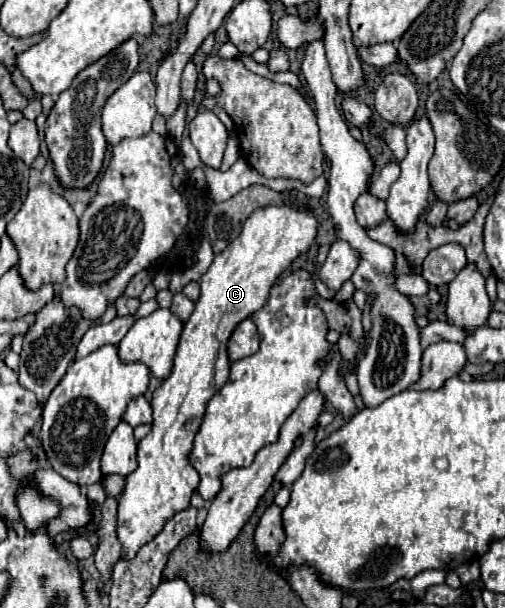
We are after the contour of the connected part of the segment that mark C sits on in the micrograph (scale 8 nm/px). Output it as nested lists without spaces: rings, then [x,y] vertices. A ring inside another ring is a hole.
[[[286,204],[286,206],[268,206],[262,210],[256,210],[244,226],[240,236],[226,246],[224,252],[214,256],[212,266],[200,280],[200,298],[196,302],[196,308],[188,322],[184,324],[184,330],[180,334],[180,344],[174,356],[174,366],[172,374],[162,380],[162,384],[154,390],[152,394],[152,410],[154,410],[154,420],[150,424],[150,432],[138,442],[138,468],[126,476],[124,490],[118,496],[118,524],[116,524],[116,536],[120,540],[122,548],[122,560],[132,560],[136,552],[148,544],[164,524],[178,512],[186,510],[190,506],[190,496],[198,488],[198,474],[188,462],[188,454],[192,450],[192,440],[194,434],[200,426],[200,418],[204,416],[204,406],[216,394],[228,380],[230,372],[230,360],[228,360],[228,340],[234,332],[234,328],[246,320],[250,314],[260,310],[268,298],[268,290],[272,284],[278,280],[278,276],[292,264],[292,260],[308,252],[310,244],[316,238],[316,218],[312,212],[300,210],[298,206]]]

